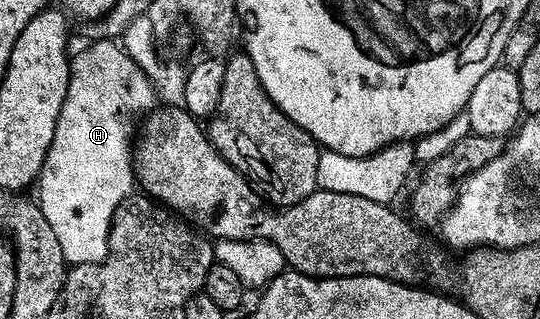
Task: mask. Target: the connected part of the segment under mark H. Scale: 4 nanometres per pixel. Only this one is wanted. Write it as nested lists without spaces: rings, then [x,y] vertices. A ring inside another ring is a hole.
[[[88,43],[85,49],[77,57],[73,56],[70,61],[70,72],[68,75],[68,90],[66,99],[62,103],[62,111],[56,120],[54,131],[50,134],[50,140],[47,144],[48,154],[44,160],[44,166],[38,178],[40,185],[40,197],[38,204],[42,215],[46,215],[46,220],[50,222],[50,228],[54,230],[54,235],[58,235],[58,244],[62,246],[62,255],[69,266],[73,265],[97,265],[99,261],[104,261],[108,254],[108,232],[112,226],[112,216],[116,208],[124,202],[124,198],[129,196],[134,189],[134,170],[132,167],[132,151],[134,148],[134,129],[132,133],[132,116],[135,113],[144,115],[157,104],[157,90],[154,88],[150,78],[143,73],[142,67],[131,58],[130,54],[116,43]]]

